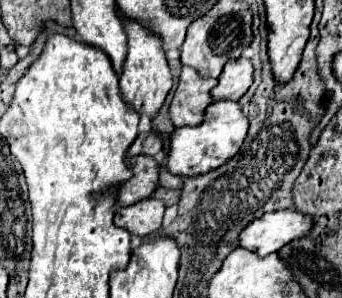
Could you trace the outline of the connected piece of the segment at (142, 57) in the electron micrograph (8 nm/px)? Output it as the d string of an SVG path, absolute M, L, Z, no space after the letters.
M121 20L121 22L129 36L129 52L125 58L123 74L119 78L119 88L121 88L123 100L127 100L131 110L135 110L137 114L145 114L153 120L157 116L157 112L161 110L161 106L173 86L169 66L167 66L167 60L165 60L165 54L161 48L161 38L155 36L153 32L141 28L141 24L135 26L135 22L129 22L129 20Z

